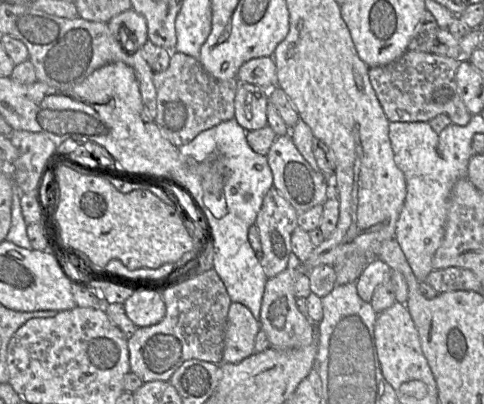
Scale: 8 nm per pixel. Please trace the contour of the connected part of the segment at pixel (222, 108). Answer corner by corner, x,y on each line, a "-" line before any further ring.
173,51
167,70
154,73
157,115
155,123
174,146
190,143
201,132
235,118
237,78
220,81
207,73
195,58

